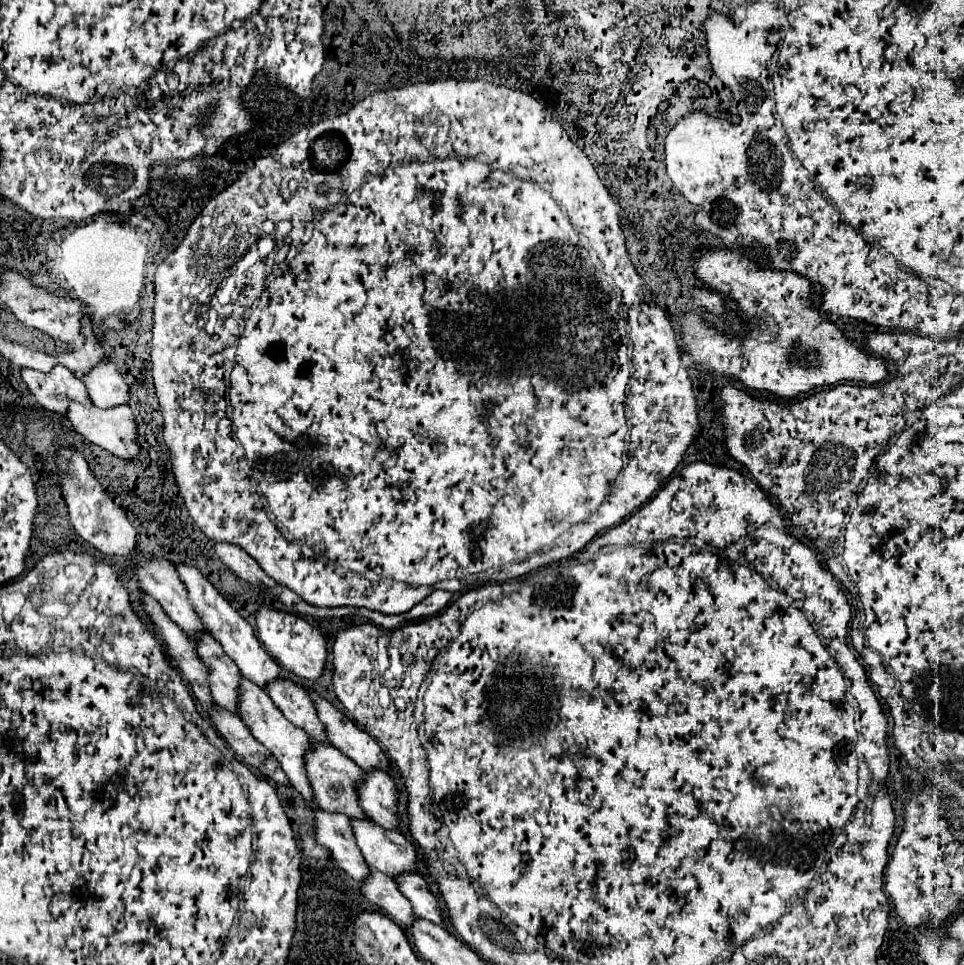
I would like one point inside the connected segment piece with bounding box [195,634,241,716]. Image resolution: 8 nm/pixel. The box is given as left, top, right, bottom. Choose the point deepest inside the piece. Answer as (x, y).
(225, 676)

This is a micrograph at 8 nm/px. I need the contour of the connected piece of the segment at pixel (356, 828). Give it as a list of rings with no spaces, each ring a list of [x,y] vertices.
[[[351,820],[351,824],[355,840],[371,868],[391,878],[417,870],[417,852],[401,832],[383,830],[371,820]]]

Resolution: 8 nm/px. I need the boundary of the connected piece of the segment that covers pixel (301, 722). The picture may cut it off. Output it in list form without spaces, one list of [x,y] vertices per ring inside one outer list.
[[[275,680],[271,686],[267,686],[267,694],[285,714],[285,718],[303,728],[313,742],[327,742],[325,726],[321,724],[315,704],[311,702],[311,696],[305,688],[293,684],[291,680]]]

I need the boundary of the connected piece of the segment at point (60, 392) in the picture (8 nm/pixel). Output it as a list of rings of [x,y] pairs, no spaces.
[[[55,366],[49,374],[23,368],[21,376],[29,386],[31,394],[35,396],[37,406],[47,412],[67,416],[69,402],[91,404],[85,384],[75,374],[71,374],[65,366]]]

